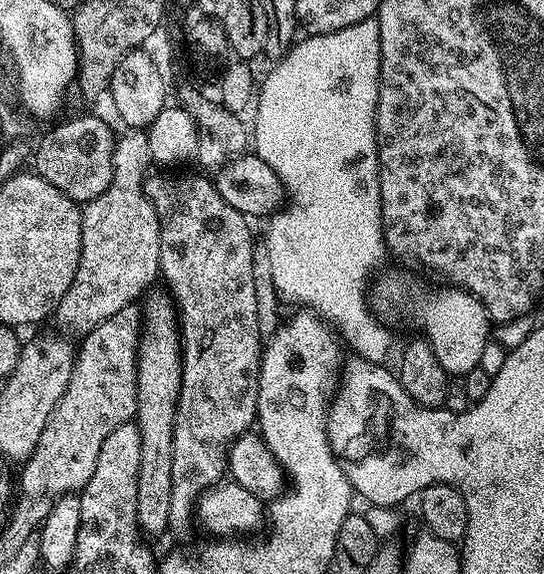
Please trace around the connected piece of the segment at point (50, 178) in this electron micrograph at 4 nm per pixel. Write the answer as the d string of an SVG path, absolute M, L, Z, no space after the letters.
M73 117L45 133L45 138L35 145L36 173L51 187L59 187L63 195L78 203L99 199L113 178L113 146L115 132L101 117Z

